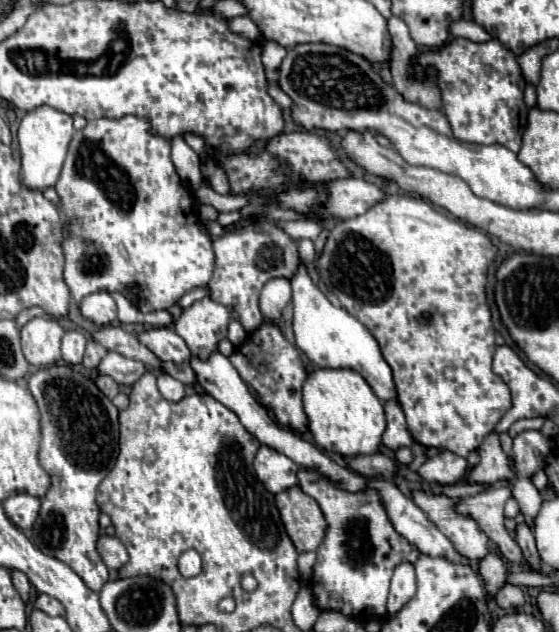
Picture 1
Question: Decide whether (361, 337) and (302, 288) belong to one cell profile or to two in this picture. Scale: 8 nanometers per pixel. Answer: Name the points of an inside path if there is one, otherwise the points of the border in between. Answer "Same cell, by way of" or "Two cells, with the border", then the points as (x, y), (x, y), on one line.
Same cell, by way of (322, 321)

